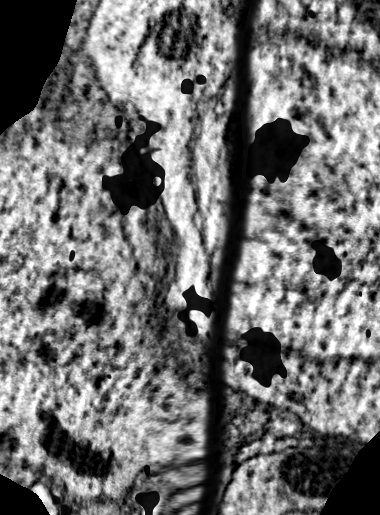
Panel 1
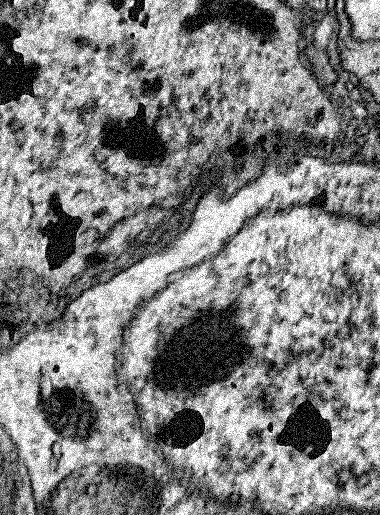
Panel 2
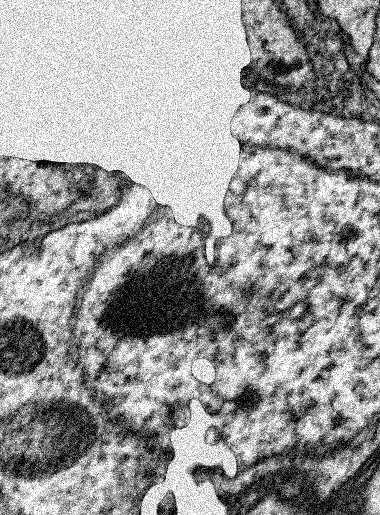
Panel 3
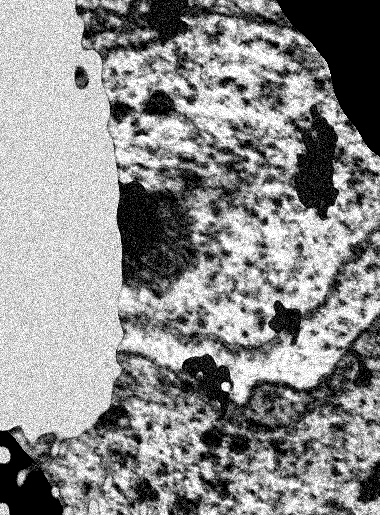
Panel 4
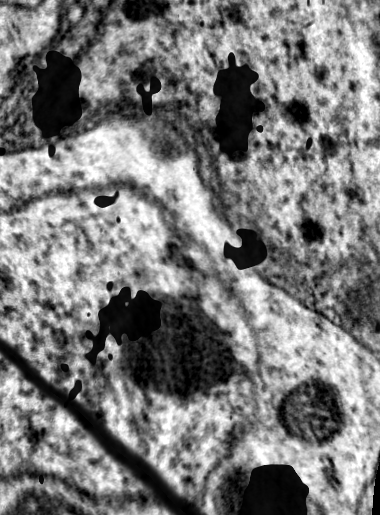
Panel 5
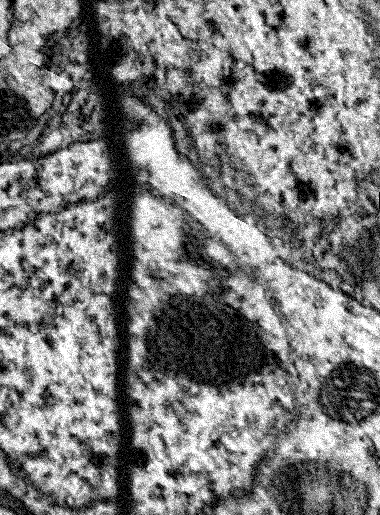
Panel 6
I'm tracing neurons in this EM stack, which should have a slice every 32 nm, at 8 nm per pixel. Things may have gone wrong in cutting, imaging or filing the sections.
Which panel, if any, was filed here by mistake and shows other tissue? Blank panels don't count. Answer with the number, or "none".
none

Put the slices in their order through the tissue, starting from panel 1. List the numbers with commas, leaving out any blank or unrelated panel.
1, 2, 3, 4, 5, 6

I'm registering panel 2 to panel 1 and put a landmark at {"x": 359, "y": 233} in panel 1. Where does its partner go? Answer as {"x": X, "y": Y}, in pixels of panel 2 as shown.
{"x": 354, "y": 371}

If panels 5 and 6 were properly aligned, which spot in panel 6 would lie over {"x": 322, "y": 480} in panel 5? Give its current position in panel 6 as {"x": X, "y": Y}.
{"x": 366, "y": 459}

